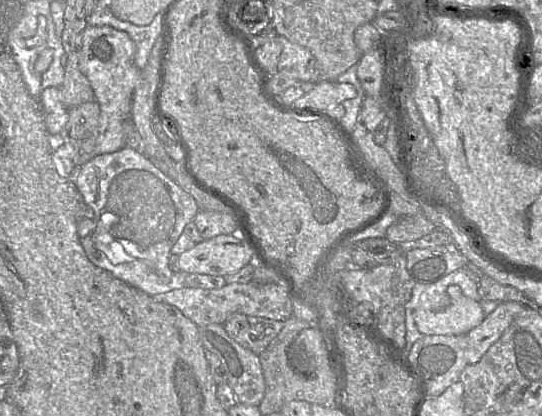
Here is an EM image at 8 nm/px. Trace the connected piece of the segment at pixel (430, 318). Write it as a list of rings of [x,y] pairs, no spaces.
[[[449,285],[450,304],[442,311],[416,309],[413,319],[422,335],[466,335],[485,315],[479,302],[466,297],[459,286]]]

